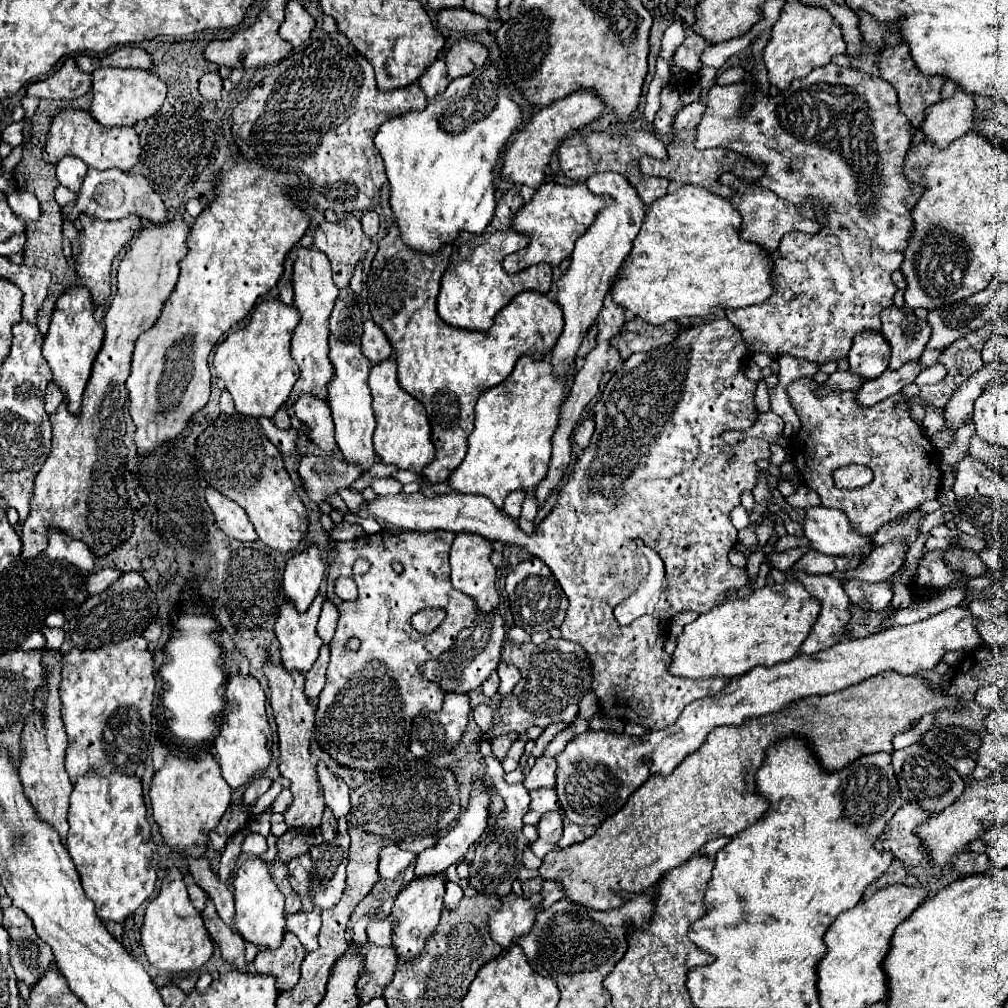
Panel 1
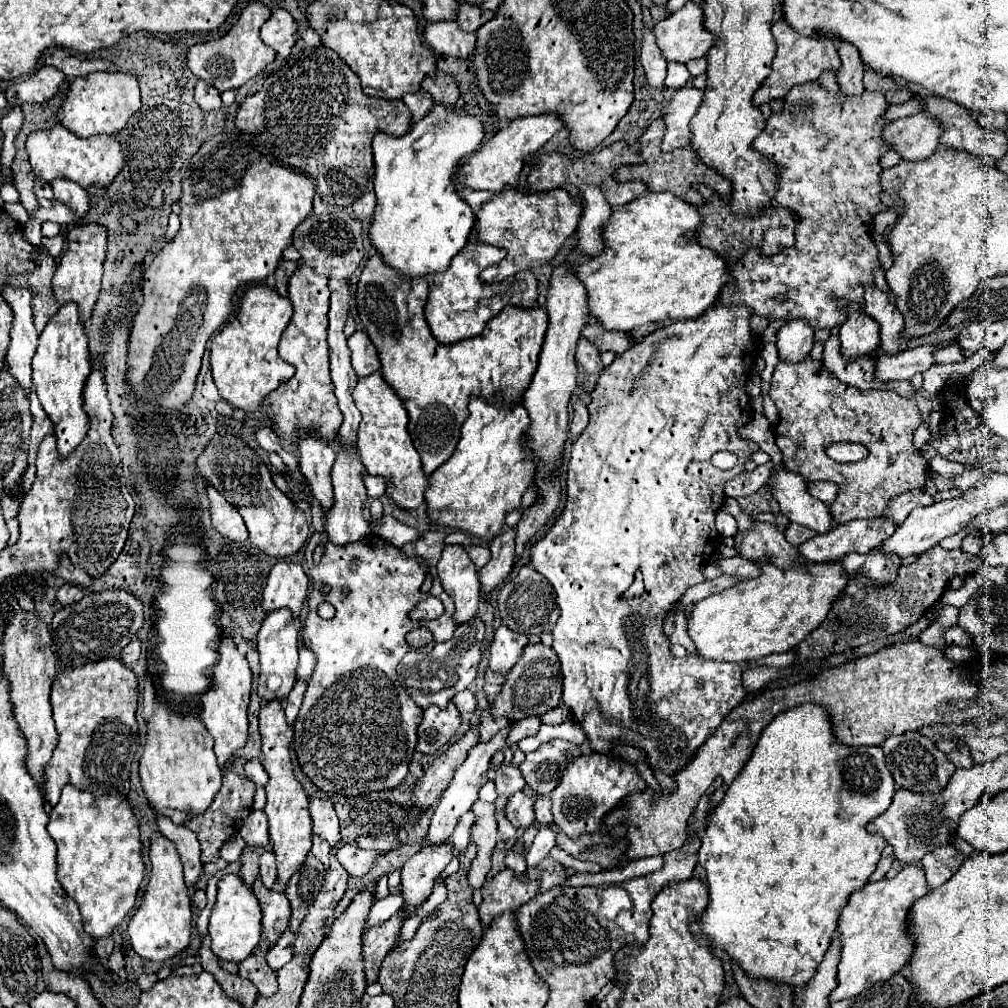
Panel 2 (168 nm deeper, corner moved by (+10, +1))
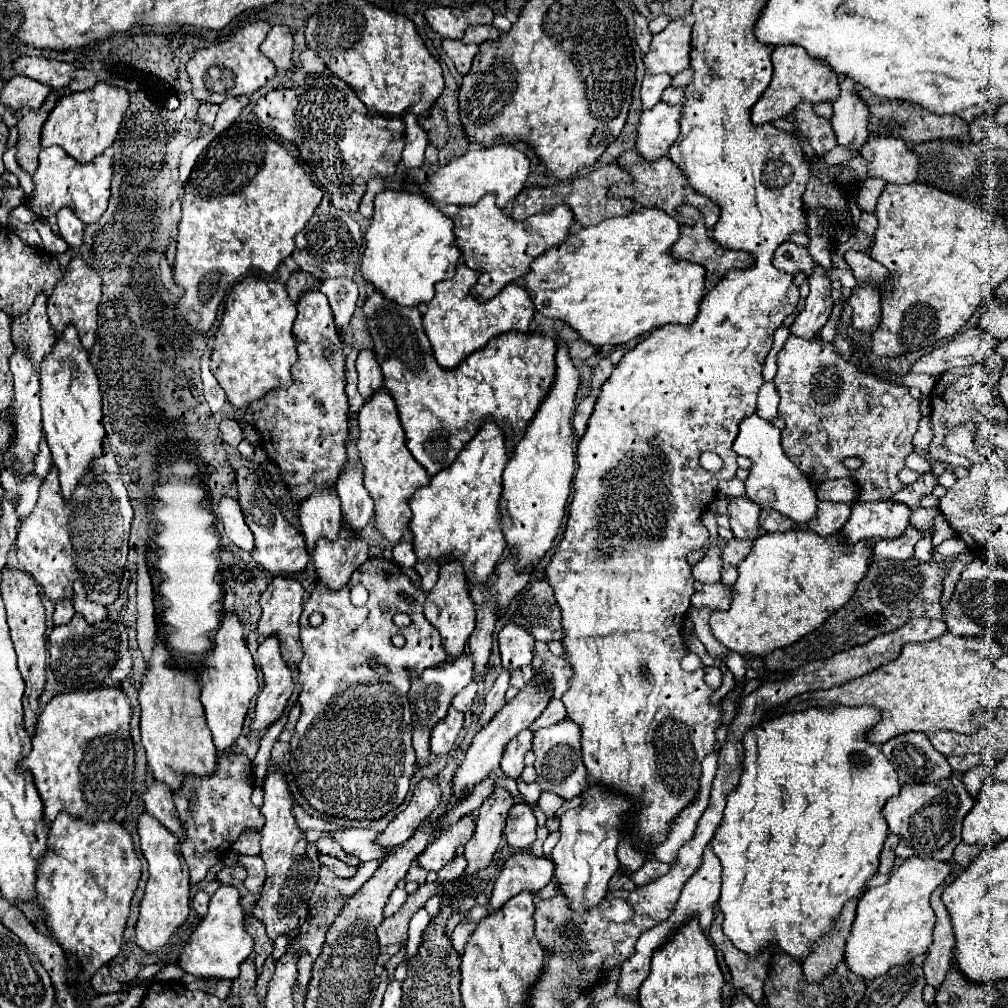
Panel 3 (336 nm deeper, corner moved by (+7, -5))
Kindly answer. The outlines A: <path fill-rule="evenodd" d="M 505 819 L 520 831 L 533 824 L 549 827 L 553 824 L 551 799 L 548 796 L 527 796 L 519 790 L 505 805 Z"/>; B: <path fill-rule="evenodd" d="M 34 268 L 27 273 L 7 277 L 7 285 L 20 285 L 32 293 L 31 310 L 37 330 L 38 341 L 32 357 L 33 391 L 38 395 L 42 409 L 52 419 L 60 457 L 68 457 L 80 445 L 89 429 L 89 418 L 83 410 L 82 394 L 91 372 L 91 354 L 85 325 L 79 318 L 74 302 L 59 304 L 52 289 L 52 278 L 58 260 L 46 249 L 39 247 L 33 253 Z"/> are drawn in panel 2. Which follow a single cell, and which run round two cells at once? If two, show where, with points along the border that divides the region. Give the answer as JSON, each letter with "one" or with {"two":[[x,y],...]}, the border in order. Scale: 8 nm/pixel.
{"A":{"two":[[537,795],[533,804],[534,820],[536,823]]},"B":{"two":[[61,304],[45,324],[41,333]]}}

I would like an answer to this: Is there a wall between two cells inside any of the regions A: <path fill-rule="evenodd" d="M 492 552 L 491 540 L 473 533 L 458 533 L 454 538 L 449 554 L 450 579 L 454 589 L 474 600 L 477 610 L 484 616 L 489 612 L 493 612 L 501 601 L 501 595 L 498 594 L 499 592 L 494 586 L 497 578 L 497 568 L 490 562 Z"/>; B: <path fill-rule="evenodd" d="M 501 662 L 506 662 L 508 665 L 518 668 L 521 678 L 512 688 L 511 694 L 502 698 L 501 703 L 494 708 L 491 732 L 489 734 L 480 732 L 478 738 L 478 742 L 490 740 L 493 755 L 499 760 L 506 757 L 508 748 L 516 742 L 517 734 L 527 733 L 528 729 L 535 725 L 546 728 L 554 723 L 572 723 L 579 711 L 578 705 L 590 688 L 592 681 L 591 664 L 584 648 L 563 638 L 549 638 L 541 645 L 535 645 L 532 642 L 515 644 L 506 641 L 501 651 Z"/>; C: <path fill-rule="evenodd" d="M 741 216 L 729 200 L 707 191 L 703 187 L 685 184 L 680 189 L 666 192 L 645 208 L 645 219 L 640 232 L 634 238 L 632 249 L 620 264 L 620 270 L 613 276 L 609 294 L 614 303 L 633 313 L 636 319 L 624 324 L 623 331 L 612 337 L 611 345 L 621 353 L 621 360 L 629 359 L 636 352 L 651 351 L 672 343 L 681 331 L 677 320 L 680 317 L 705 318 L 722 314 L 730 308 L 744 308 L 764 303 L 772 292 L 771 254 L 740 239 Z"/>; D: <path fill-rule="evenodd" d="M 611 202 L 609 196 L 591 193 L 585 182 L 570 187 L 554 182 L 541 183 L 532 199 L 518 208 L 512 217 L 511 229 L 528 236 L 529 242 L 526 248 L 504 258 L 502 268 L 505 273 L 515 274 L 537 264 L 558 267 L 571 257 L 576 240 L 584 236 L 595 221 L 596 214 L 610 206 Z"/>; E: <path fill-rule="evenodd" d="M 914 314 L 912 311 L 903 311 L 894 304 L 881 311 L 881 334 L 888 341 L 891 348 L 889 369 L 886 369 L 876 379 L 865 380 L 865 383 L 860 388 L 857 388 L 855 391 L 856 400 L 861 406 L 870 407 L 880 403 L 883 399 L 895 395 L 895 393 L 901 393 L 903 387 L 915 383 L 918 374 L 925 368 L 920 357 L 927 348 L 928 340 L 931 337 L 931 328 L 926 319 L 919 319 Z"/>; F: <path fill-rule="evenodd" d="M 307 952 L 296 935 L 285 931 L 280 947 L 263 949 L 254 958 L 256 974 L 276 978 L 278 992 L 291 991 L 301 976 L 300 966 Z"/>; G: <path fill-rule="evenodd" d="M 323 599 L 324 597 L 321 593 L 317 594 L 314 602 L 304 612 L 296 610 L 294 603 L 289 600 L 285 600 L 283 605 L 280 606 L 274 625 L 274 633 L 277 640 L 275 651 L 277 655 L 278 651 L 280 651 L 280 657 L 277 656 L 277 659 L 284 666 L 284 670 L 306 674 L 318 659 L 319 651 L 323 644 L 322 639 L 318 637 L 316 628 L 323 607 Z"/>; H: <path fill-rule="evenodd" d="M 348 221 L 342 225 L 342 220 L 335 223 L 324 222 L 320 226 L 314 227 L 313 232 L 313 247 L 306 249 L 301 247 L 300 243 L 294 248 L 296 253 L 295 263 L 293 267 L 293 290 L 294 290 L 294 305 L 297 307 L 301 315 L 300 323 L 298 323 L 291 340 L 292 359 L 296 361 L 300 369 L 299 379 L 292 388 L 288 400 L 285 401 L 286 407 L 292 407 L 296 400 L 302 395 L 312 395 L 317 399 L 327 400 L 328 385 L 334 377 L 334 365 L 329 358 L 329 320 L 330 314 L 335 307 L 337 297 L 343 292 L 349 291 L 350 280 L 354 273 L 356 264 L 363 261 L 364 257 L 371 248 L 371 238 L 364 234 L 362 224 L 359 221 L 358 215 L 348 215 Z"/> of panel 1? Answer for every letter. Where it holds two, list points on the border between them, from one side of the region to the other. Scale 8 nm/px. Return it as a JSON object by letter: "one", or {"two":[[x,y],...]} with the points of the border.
{"A":"one","B":{"two":[[517,733],[515,731],[508,731],[494,736],[490,740]]},"C":{"two":[[636,318],[639,317],[652,324],[660,324],[671,320],[676,321]]},"D":"one","E":{"two":[[919,358],[907,361],[896,369],[889,368]]},"F":"one","G":"one","H":{"two":[[313,245],[327,257],[333,282],[343,291]]}}

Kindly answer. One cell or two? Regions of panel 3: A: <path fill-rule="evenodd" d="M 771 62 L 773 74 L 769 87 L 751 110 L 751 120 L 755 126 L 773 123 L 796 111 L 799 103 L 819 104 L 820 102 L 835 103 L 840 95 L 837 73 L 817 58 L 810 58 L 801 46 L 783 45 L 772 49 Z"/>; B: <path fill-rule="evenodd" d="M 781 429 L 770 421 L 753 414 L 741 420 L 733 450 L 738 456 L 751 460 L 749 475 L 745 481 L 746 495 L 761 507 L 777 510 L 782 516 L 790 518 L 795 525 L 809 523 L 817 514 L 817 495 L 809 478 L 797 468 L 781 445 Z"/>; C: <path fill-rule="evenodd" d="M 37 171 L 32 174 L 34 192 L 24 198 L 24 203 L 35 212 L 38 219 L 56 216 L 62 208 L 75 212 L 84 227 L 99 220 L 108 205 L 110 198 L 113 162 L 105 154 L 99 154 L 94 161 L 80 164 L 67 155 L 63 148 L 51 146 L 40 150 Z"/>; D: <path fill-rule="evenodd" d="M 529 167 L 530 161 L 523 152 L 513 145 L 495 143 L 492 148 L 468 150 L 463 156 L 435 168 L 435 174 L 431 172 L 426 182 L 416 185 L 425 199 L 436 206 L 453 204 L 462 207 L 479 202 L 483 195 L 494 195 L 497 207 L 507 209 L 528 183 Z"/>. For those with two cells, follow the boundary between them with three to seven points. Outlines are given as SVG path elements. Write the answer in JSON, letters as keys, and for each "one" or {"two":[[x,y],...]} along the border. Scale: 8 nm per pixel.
{"A":"one","B":"one","C":"one","D":"one"}

